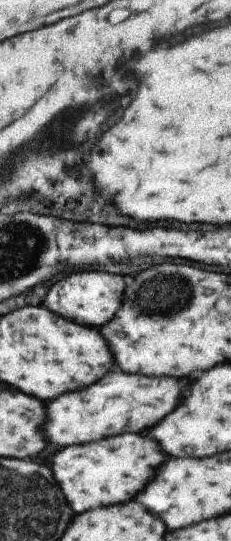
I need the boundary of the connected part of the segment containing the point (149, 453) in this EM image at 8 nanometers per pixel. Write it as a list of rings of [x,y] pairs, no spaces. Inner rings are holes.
[[[124,433],[114,439],[102,439],[98,443],[88,445],[72,445],[66,449],[60,449],[52,461],[52,473],[60,487],[64,489],[64,495],[74,509],[74,513],[84,513],[94,507],[102,505],[118,505],[126,503],[136,497],[136,493],[146,487],[156,473],[156,467],[164,463],[164,453],[160,451],[160,445],[148,437],[148,435],[136,435],[136,433]]]

